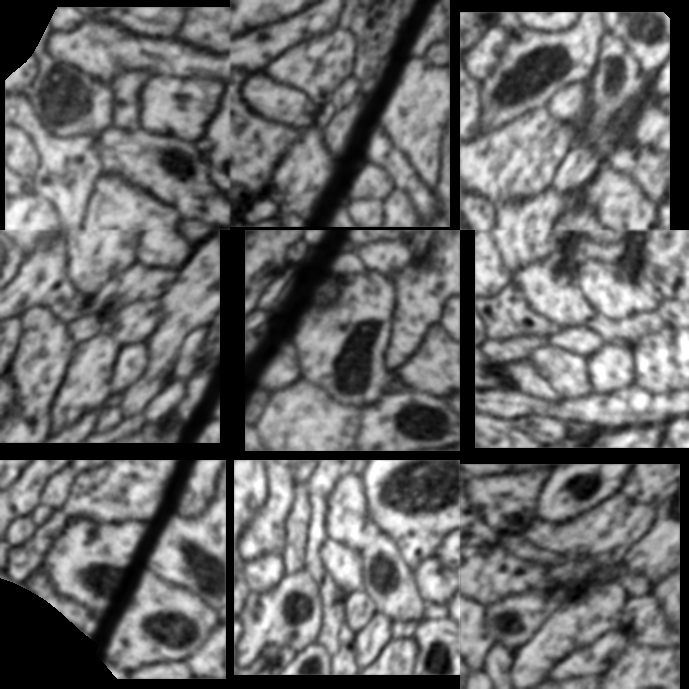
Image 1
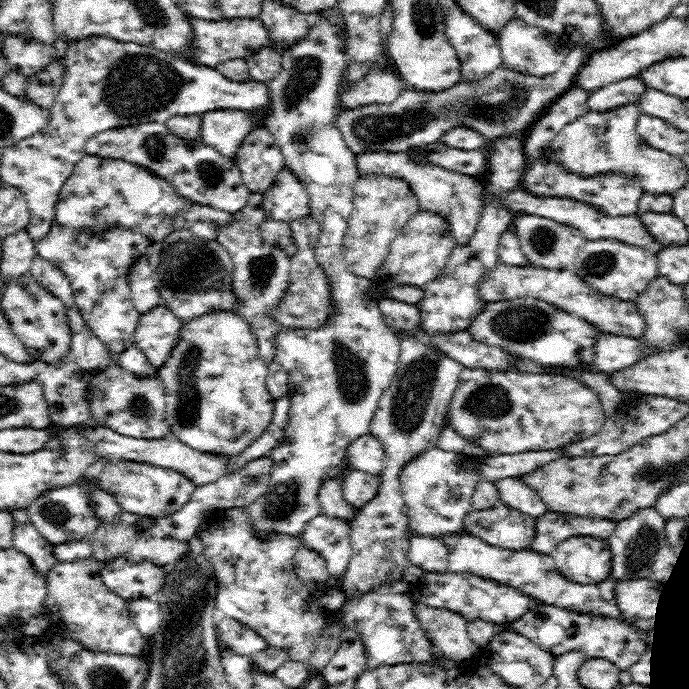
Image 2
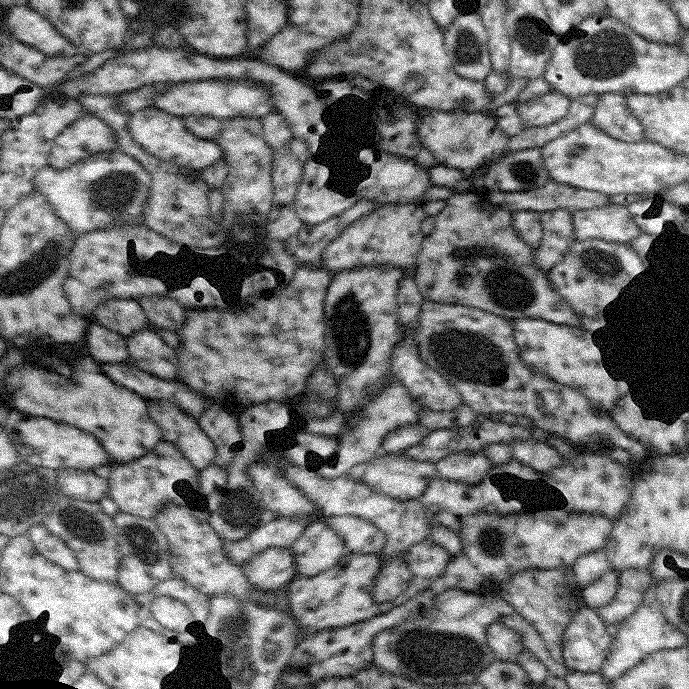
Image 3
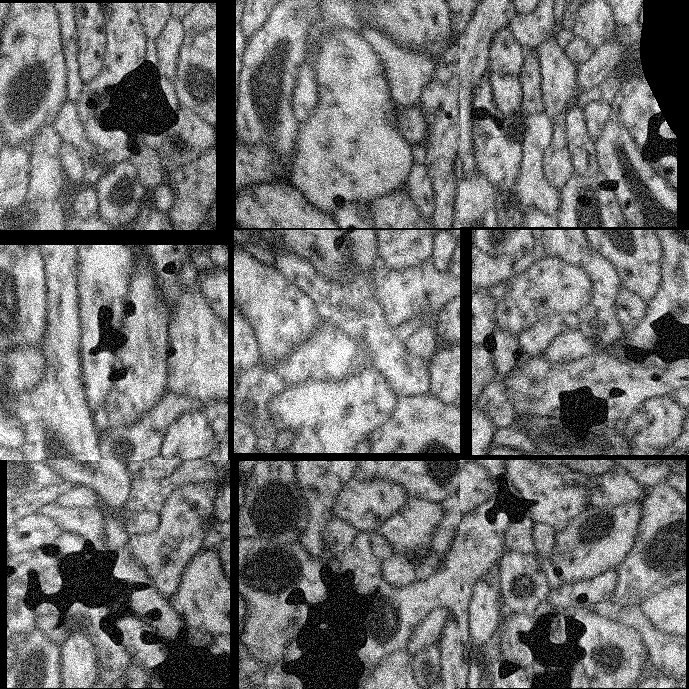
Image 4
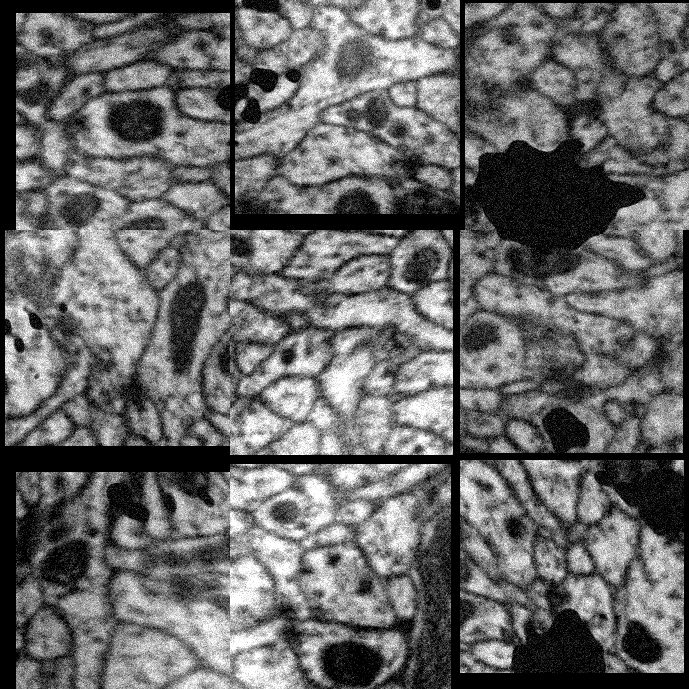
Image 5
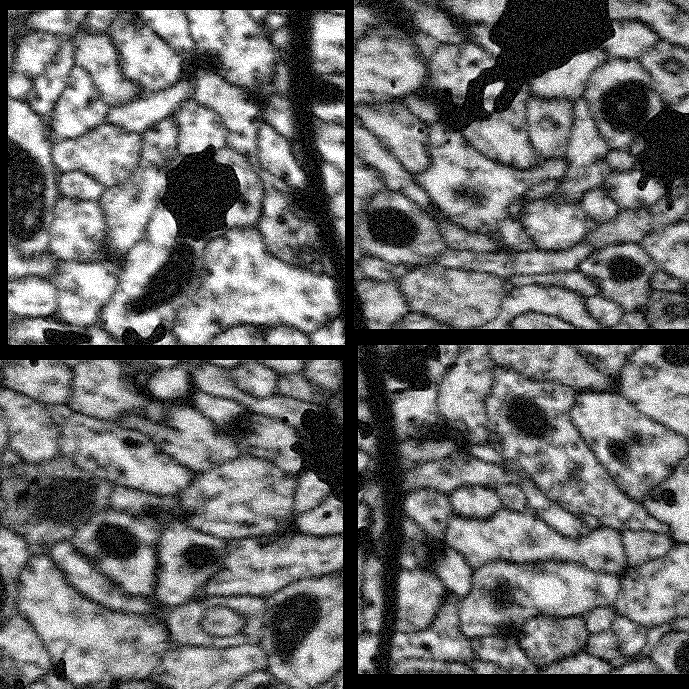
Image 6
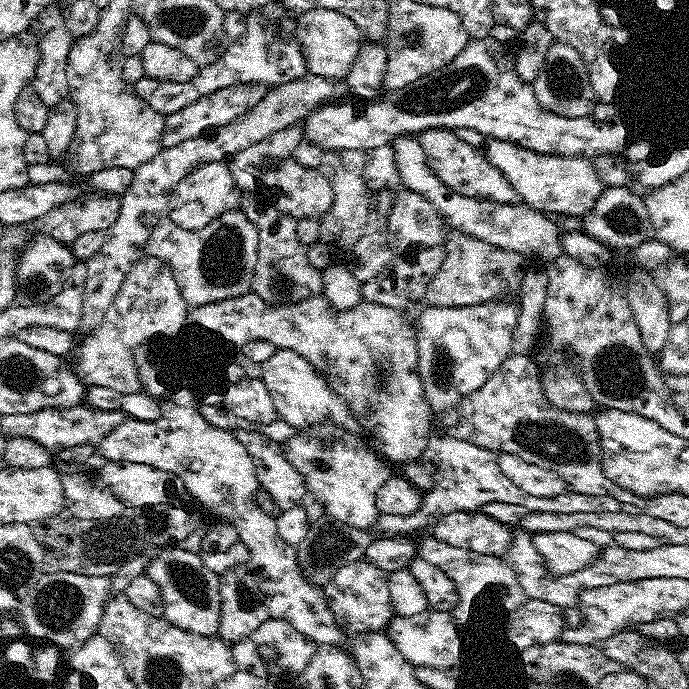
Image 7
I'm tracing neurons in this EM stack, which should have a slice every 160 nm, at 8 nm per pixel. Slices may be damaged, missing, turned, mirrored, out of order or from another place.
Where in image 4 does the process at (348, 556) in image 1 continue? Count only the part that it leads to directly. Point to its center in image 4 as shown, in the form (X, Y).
(105, 263)

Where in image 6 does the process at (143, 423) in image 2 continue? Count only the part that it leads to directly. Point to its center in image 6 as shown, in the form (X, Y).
(254, 379)

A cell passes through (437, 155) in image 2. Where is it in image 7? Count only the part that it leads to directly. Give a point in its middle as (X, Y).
(619, 218)

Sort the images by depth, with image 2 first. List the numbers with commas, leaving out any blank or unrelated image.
2, 5, 4, 7, 3, 6, 1

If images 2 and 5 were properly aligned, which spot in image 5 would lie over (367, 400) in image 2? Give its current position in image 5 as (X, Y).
(139, 350)

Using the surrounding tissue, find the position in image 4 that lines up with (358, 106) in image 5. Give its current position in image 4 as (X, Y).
(158, 570)

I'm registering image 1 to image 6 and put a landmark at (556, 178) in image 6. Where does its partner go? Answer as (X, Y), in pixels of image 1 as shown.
(400, 574)

